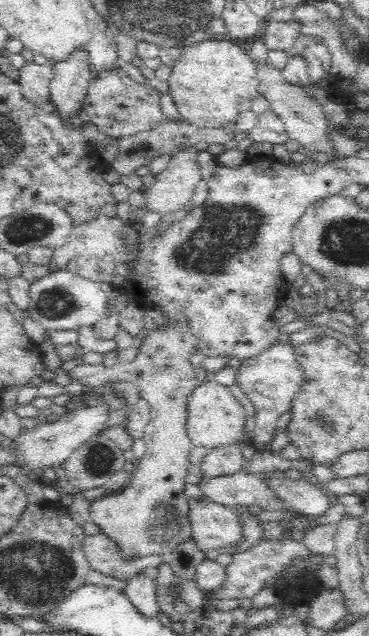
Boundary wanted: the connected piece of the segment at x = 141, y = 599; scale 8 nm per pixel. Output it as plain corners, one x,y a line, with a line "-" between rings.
138,572
126,581
124,591
138,610
148,616
157,616
160,611
157,578

